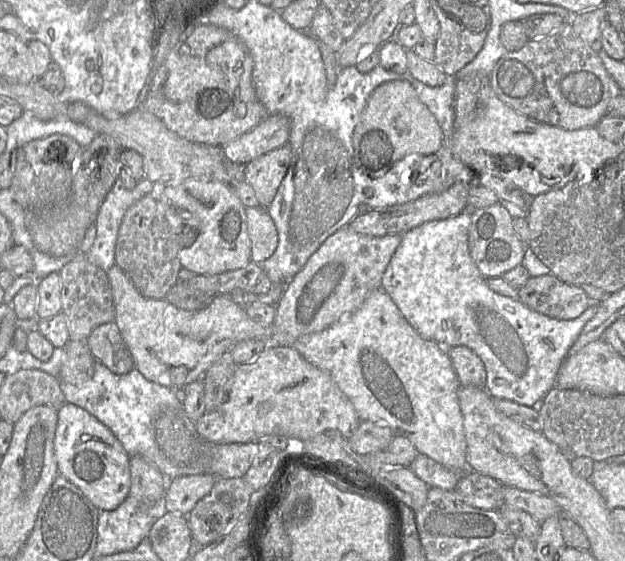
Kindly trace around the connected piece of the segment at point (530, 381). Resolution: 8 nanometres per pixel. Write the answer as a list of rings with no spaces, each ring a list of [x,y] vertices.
[[[461,213],[426,222],[402,234],[401,243],[383,274],[382,289],[422,337],[446,348],[465,346],[476,353],[484,363],[485,390],[491,397],[537,408],[550,389],[555,387],[560,365],[585,324],[595,315],[598,303],[592,303],[577,318],[560,320],[540,314],[520,300],[494,292],[471,258],[468,243],[470,225],[471,215]]]

